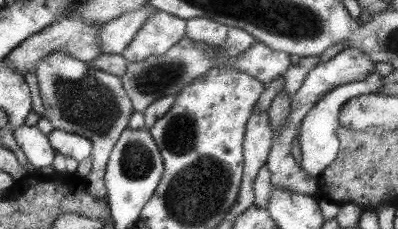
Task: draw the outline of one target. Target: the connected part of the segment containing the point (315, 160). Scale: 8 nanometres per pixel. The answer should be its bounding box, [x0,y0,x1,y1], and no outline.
[299,72,381,179]

